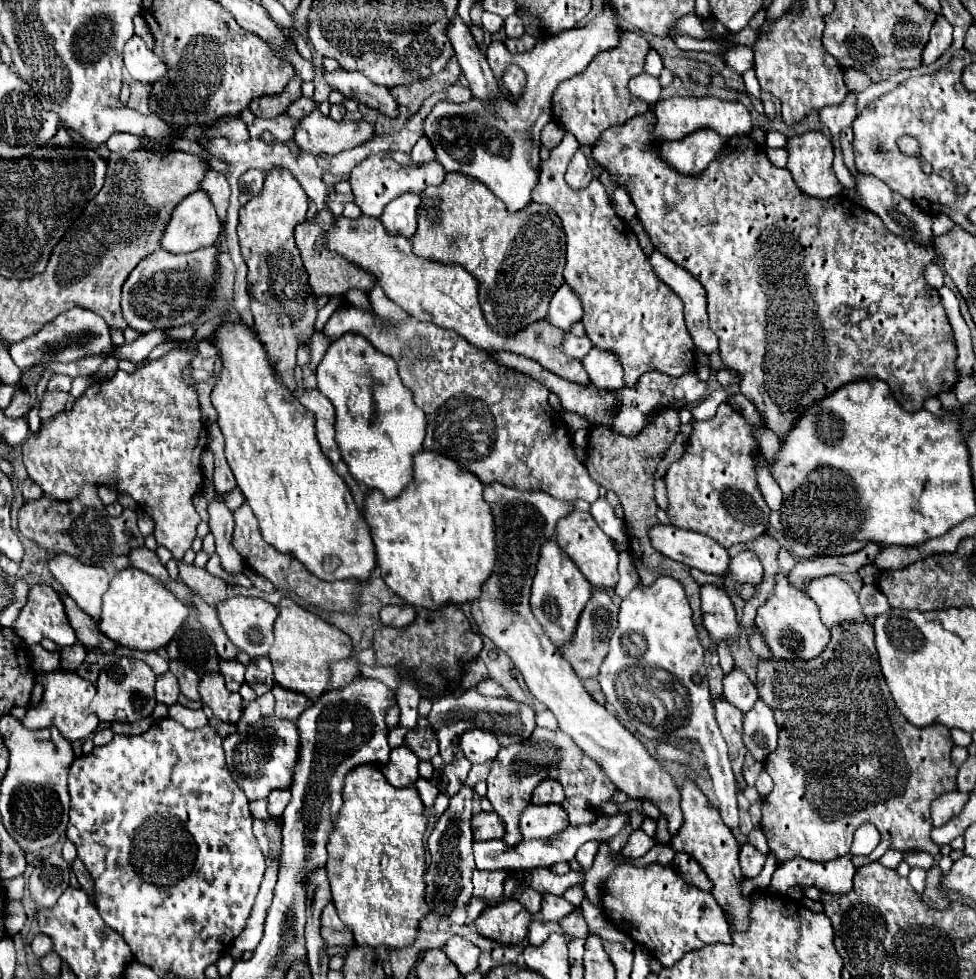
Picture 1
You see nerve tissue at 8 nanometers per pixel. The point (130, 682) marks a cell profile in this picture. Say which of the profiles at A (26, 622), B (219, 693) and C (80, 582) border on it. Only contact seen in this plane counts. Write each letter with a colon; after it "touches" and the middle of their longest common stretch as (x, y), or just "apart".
A: apart
B: apart
C: apart

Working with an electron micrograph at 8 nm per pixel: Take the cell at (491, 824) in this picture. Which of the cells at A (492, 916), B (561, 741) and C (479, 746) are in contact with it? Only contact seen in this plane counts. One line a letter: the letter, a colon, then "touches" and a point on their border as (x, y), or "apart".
A: apart
B: touches (501, 820)
C: apart

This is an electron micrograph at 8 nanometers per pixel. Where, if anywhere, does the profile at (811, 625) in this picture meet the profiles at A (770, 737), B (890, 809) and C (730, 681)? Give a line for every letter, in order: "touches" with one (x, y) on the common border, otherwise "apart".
A: apart
B: touches (806, 659)
C: apart

